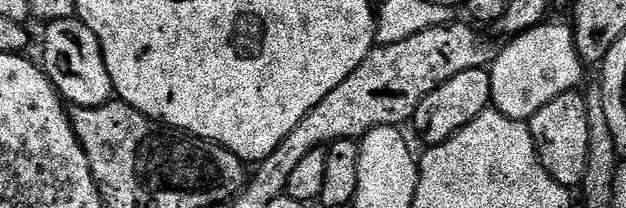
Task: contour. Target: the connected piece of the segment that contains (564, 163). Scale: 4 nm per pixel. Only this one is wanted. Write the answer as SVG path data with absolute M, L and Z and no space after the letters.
M573 90L558 94L558 98L546 102L546 106L542 106L542 110L538 110L538 114L527 121L527 126L534 138L534 150L546 174L550 174L550 178L554 178L554 182L563 188L579 189L589 153L589 119L585 93Z

